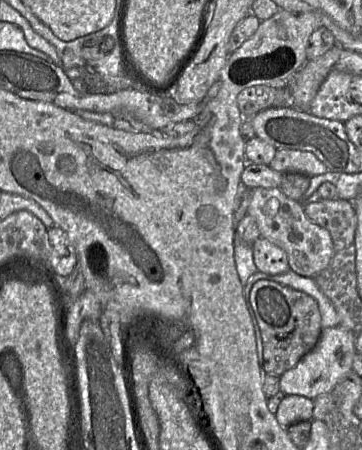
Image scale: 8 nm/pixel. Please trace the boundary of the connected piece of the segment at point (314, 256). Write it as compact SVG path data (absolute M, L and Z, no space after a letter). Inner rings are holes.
M280 187L252 188L247 214L255 220L260 236L286 252L290 269L298 275L314 278L329 265L333 256L330 233L313 223L306 216L303 204L288 198Z

